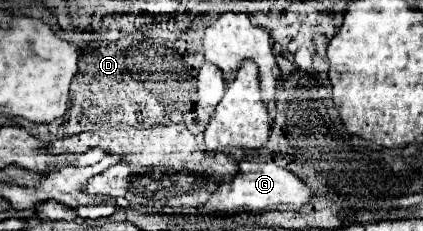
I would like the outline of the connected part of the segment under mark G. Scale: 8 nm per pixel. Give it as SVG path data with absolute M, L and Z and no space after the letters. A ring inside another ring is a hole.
M241 162L239 172L229 184L221 184L219 190L199 208L201 214L235 214L239 210L265 212L275 204L295 204L297 208L311 204L315 198L311 184L303 182L291 170L285 170L273 162Z

